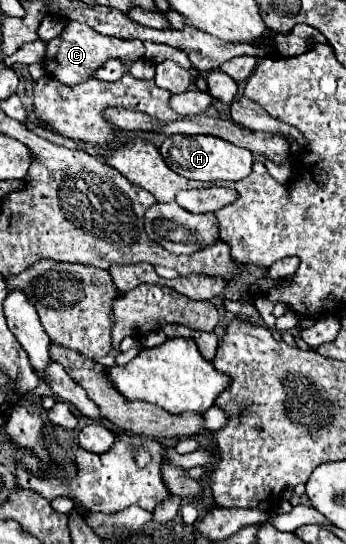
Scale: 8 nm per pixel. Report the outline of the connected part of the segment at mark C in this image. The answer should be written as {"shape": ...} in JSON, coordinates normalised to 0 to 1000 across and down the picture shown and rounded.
{"shape":[[[197,40],[185,59],[133,81],[133,107],[127,129],[150,143],[173,147],[179,154],[214,158],[243,147],[272,143],[272,132],[318,107],[347,107],[358,114],[387,114],[416,103],[416,81],[405,74],[358,74],[358,70],[312,70],[249,44]]]}

